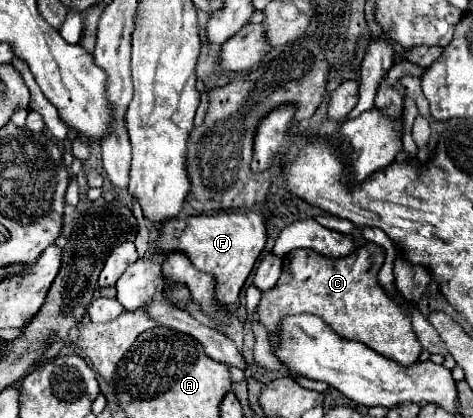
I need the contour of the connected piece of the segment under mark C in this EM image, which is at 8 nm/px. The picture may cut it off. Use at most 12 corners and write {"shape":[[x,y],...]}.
{"shape":[[384,248],[284,256],[258,316],[316,314],[342,338],[410,366],[422,346],[378,282]]}

